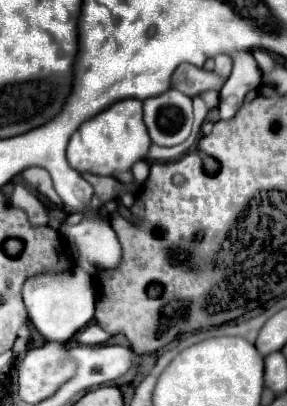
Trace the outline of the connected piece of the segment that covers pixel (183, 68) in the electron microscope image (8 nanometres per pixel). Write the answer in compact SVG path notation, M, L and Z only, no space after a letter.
M180 64L172 74L172 88L188 96L196 96L206 90L220 90L222 84L224 80L214 72L206 72L204 68L196 68L192 64Z

